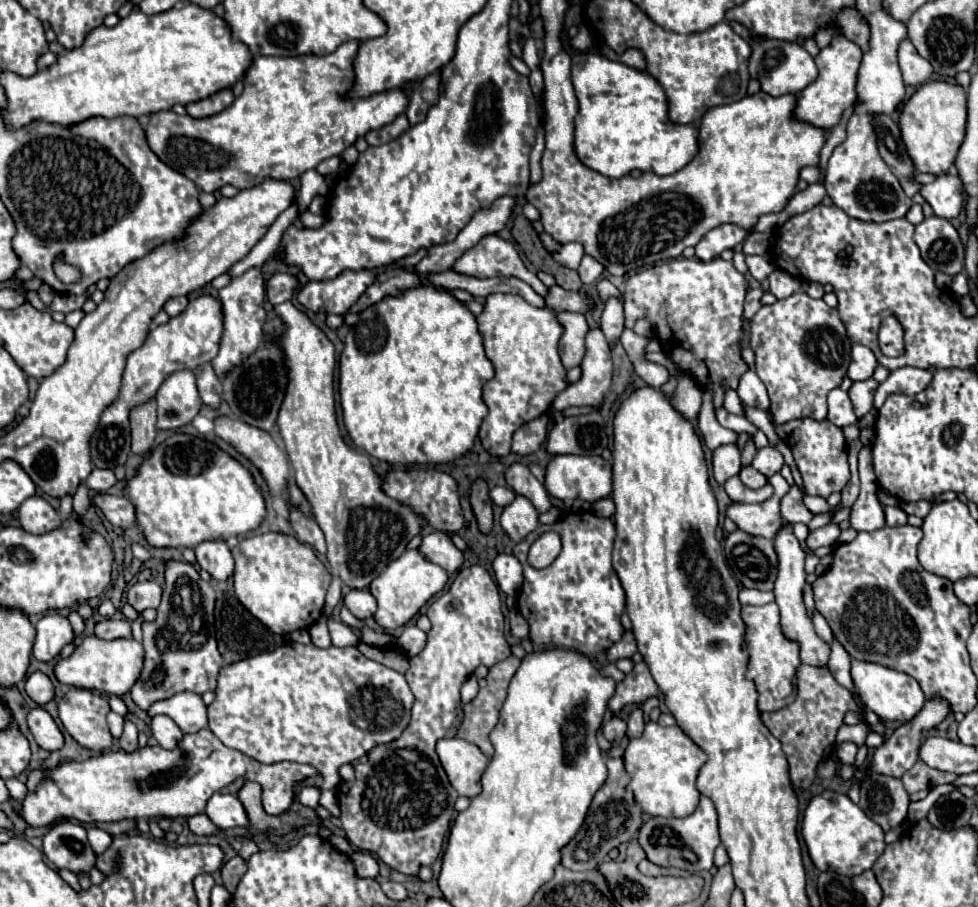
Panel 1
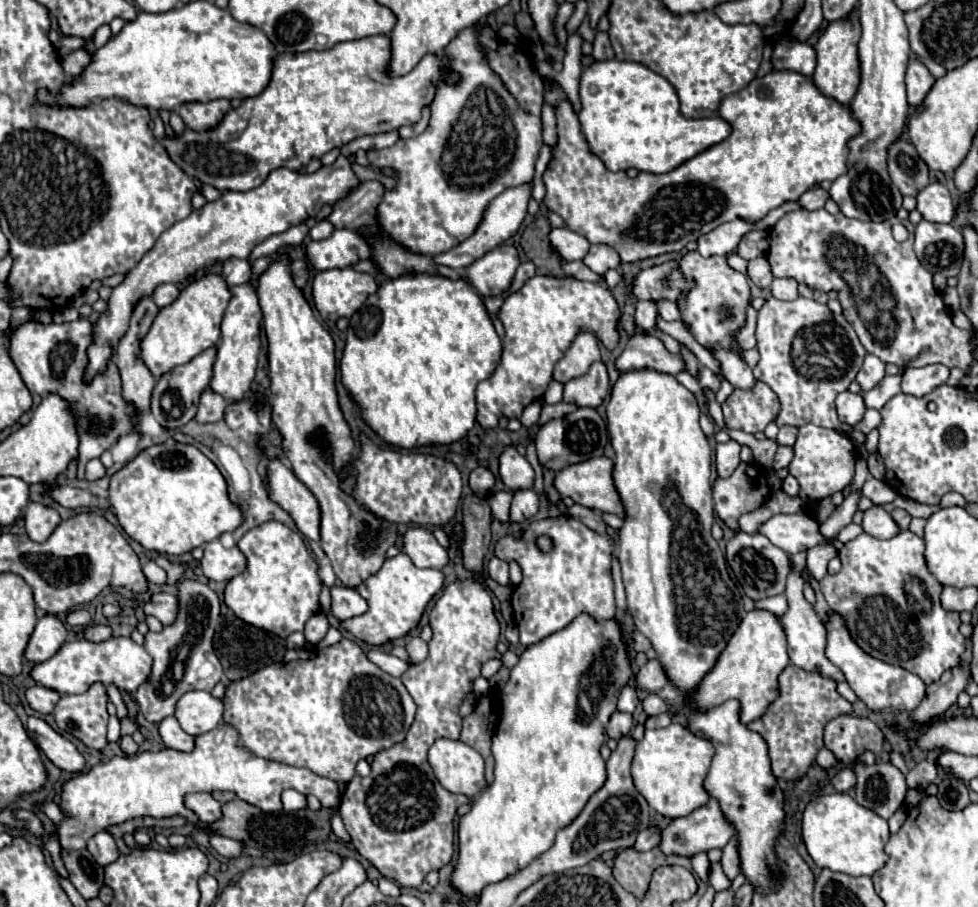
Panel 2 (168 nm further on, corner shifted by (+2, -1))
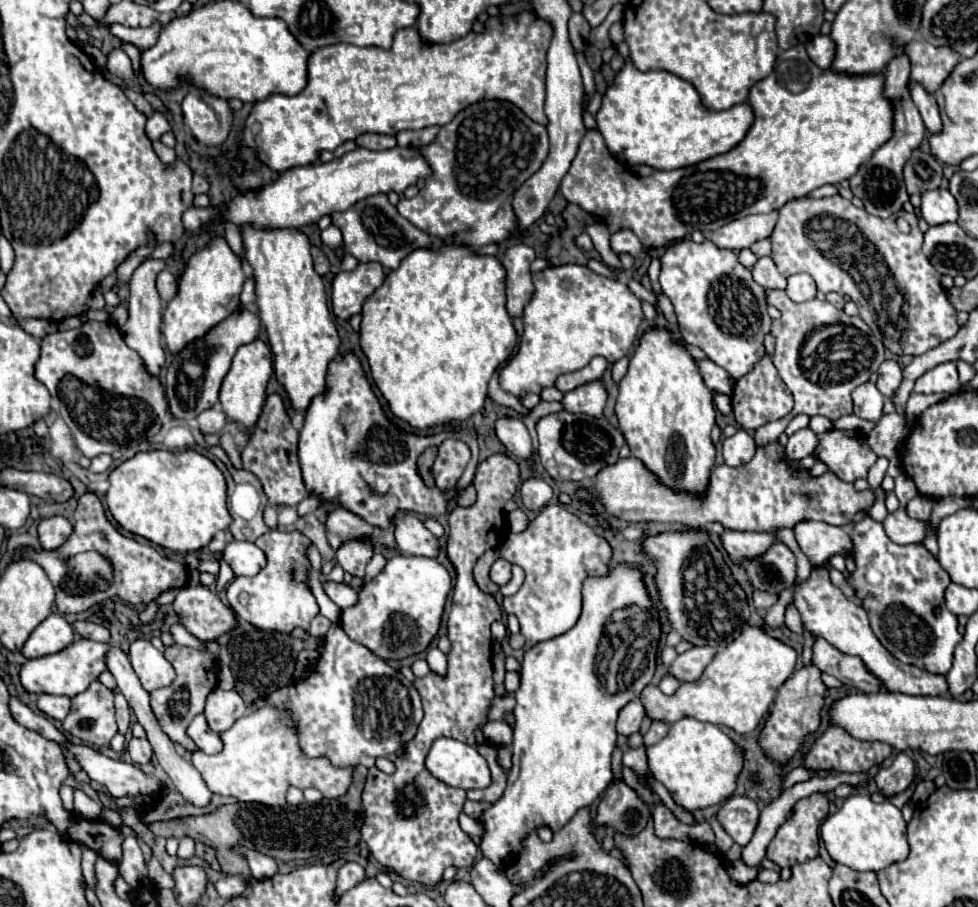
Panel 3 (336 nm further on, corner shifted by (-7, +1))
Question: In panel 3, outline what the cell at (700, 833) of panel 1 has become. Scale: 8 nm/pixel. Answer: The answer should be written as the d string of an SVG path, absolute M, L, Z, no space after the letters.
M733 796L729 802L721 806L717 818L723 824L723 828L729 832L729 836L739 846L745 846L753 838L759 820L759 808L757 802L747 796Z

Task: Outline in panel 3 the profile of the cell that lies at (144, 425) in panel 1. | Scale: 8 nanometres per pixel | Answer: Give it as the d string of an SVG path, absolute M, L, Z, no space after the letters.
M149 258L139 264L139 268L133 272L129 280L131 288L131 300L129 300L129 320L123 326L123 336L129 348L133 348L147 366L147 372L157 376L161 366L165 364L165 352L161 348L161 298L155 288L155 276L165 268L165 260L161 258Z

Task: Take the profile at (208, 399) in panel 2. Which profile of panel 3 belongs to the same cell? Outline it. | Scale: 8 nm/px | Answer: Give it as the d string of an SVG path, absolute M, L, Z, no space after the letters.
M209 408L209 410L205 410L203 414L199 414L197 422L199 422L199 430L201 430L203 434L217 434L217 432L221 432L221 428L225 426L227 418L225 418L223 410L219 410L219 408Z

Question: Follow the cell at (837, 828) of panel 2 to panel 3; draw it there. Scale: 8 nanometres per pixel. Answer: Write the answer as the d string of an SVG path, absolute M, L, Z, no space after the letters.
M851 794L845 798L845 804L831 816L825 818L821 826L821 838L827 852L839 864L847 864L859 872L879 872L909 854L907 844L907 822L901 816L901 810L889 802L875 804L869 794Z

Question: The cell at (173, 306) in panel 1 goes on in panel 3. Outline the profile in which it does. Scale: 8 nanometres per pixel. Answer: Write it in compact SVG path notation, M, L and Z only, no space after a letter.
M161 270L157 274L157 290L161 294L161 300L169 302L177 292L177 278L169 270Z

